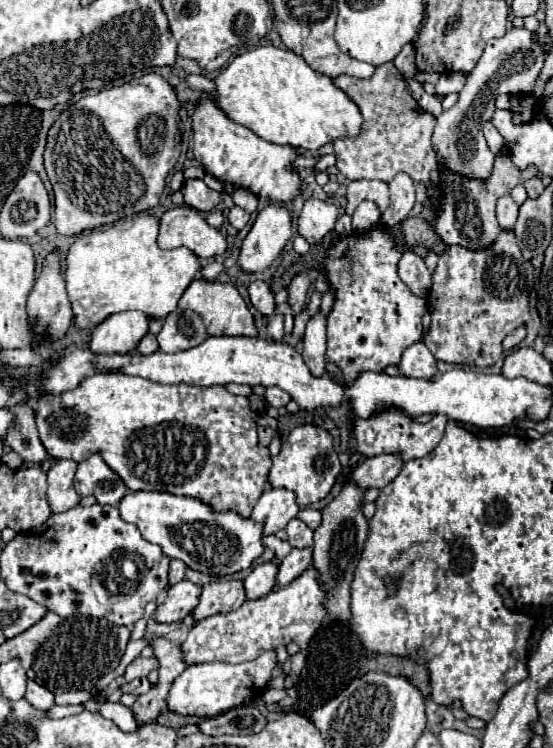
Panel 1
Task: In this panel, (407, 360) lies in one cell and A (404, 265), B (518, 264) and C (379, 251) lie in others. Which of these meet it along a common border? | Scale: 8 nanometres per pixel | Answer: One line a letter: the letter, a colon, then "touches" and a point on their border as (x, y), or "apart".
A: apart
B: touches (429, 350)
C: touches (405, 349)

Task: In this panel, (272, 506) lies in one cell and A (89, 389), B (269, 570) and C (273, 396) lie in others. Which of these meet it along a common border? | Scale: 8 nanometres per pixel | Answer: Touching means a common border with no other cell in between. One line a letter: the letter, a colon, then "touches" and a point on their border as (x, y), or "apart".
A: touches (255, 503)
B: apart
C: apart

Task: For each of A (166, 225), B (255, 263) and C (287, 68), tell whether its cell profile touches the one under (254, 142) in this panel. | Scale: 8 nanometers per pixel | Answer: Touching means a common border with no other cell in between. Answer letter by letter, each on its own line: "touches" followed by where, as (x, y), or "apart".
A: apart
B: touches (279, 202)
C: touches (249, 128)

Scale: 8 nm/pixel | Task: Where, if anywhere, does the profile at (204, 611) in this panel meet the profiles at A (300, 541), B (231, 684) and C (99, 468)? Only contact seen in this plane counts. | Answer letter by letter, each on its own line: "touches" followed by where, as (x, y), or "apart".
A: apart
B: apart
C: apart

